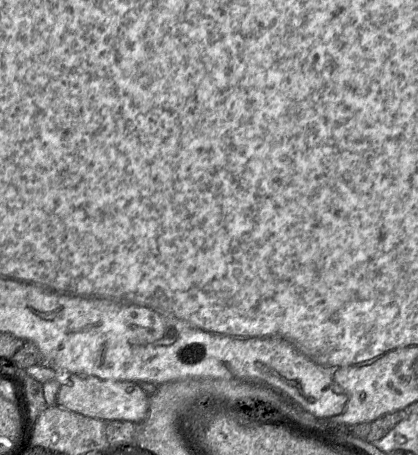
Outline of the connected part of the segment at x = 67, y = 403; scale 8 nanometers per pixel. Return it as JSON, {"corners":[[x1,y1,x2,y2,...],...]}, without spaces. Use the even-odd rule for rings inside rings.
{"corners":[[61,374,56,404,81,415,109,422,142,422,149,409,149,395,136,382,105,380,90,375]]}

